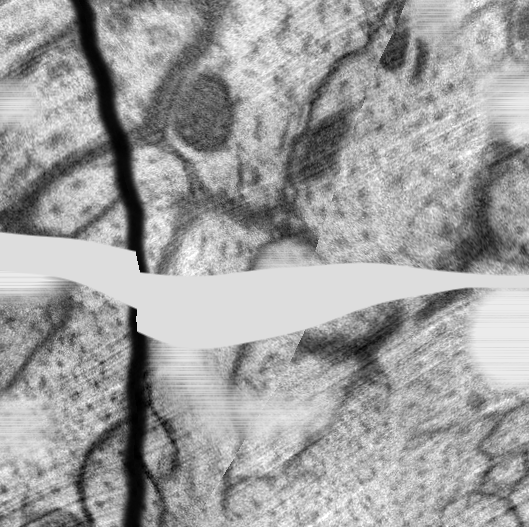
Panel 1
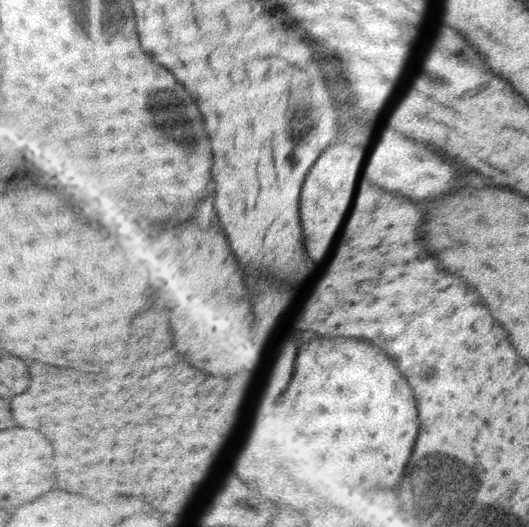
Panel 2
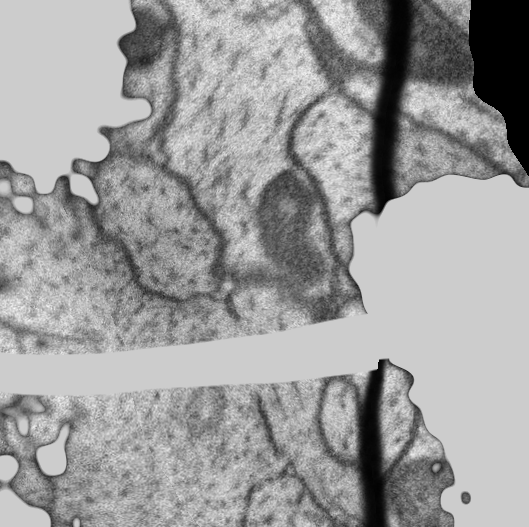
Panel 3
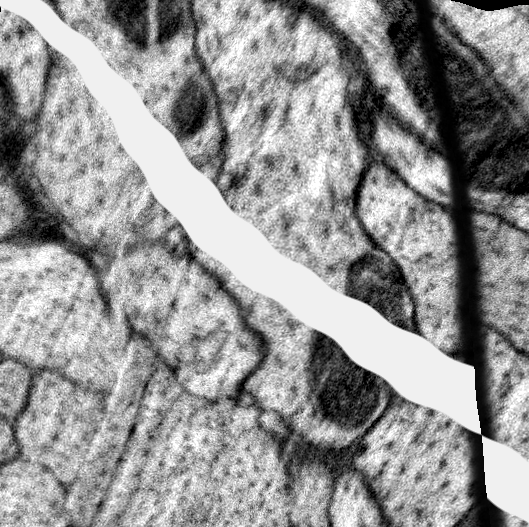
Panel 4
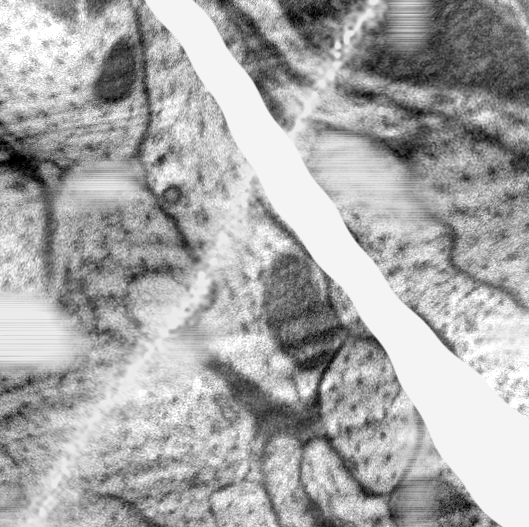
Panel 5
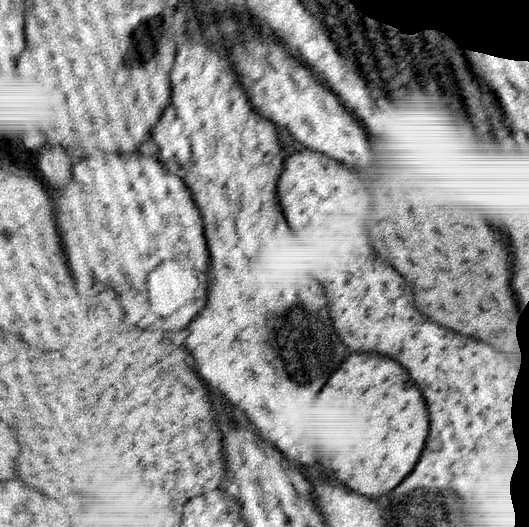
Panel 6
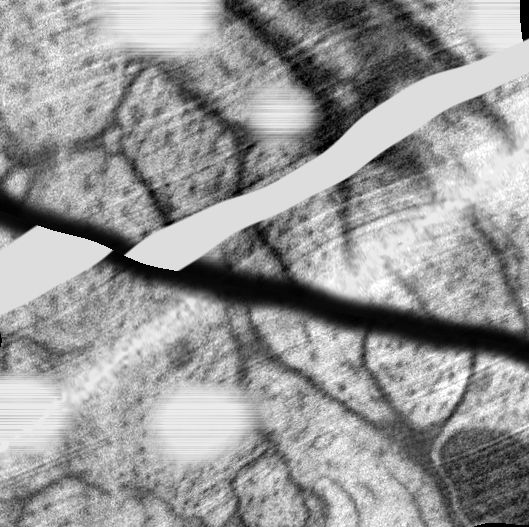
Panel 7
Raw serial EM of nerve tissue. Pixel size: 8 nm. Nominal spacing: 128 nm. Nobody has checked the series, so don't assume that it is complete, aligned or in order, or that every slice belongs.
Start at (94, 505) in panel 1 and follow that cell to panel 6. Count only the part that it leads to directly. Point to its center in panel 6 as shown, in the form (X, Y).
(374, 422)

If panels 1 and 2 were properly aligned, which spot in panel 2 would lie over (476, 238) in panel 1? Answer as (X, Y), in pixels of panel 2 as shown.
(36, 175)

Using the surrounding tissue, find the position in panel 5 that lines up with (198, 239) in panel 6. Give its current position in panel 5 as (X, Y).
(184, 253)

